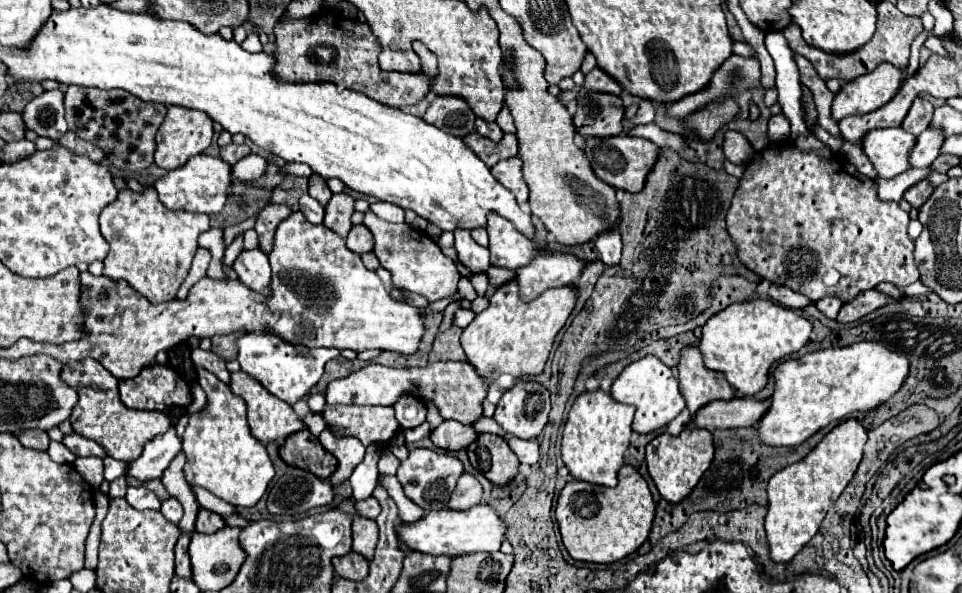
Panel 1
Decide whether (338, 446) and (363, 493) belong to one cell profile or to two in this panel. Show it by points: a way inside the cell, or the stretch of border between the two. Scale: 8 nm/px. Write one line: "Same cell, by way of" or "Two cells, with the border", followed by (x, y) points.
Two cells, with the border (349, 480), (355, 467), (363, 462), (366, 448)

